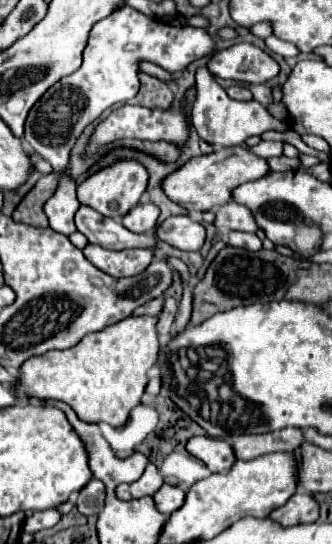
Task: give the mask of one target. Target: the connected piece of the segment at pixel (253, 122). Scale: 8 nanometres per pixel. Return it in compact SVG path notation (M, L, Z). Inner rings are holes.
M207 67L197 69L195 81L197 81L197 99L191 109L191 121L195 131L205 143L217 145L217 147L235 147L245 143L245 139L253 135L265 133L267 129L279 129L279 131L287 129L287 125L275 119L273 115L269 115L261 103L229 99L225 89L215 81L215 77L209 73Z

